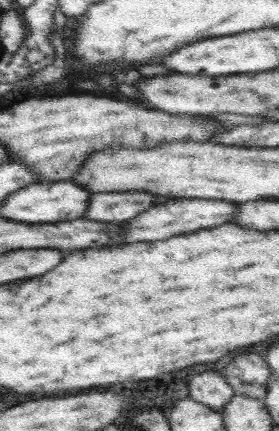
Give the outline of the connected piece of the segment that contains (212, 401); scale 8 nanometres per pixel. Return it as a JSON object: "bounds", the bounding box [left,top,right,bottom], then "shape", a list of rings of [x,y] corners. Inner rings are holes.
{"bounds":[188,373,235,413],"shape":[[[198,373],[192,377],[188,387],[190,387],[189,395],[192,395],[193,401],[198,401],[219,413],[235,396],[222,373]]]}

